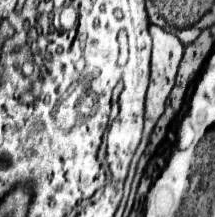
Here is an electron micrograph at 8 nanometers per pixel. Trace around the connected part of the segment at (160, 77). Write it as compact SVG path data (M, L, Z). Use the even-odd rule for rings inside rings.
M149 24L149 34L153 38L151 54L151 80L145 96L145 136L151 134L157 118L163 114L165 100L175 84L177 66L183 56L183 44L177 36L167 34L163 28Z

